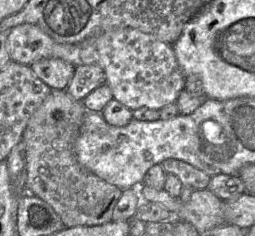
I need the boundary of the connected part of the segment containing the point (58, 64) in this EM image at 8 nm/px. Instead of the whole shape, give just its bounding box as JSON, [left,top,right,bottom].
[30,58,75,90]

